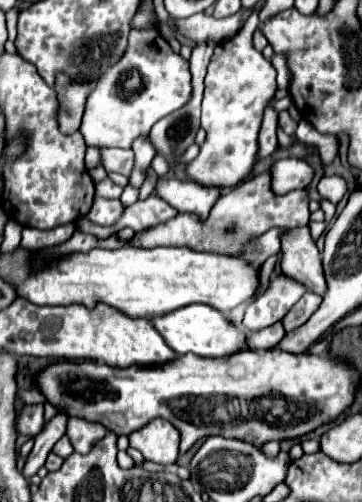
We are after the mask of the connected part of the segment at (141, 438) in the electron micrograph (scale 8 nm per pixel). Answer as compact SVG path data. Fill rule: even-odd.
M154 419L130 435L130 447L138 449L148 461L174 465L180 457L180 433L166 419Z

